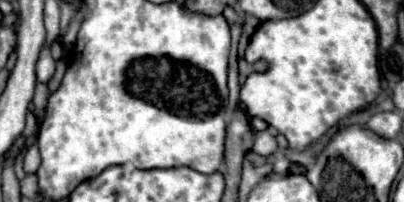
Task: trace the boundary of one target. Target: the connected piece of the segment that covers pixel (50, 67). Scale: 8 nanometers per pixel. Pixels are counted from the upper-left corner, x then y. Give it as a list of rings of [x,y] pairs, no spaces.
[[[44,46],[42,52],[40,52],[40,58],[38,58],[38,64],[36,64],[36,78],[38,82],[44,82],[48,84],[48,80],[54,76],[54,70],[56,70],[56,64],[50,56],[50,48]]]

